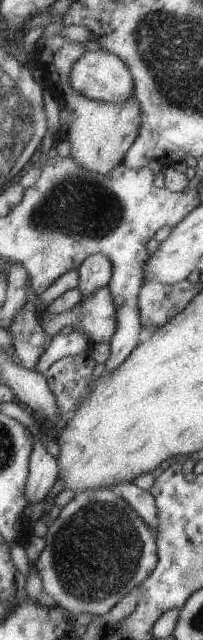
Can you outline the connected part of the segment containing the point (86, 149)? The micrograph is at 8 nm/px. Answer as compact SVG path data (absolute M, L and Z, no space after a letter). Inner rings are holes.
M55 33L50 38L40 37L34 66L41 71L42 82L59 106L61 137L70 143L69 155L88 173L109 173L118 163L122 163L124 153L139 133L140 109L138 101L132 96L123 103L109 103L87 99L78 94L68 80L68 73L74 59L85 47L80 43L68 42Z

